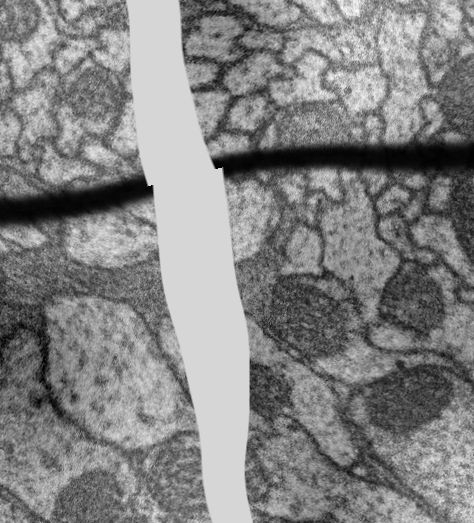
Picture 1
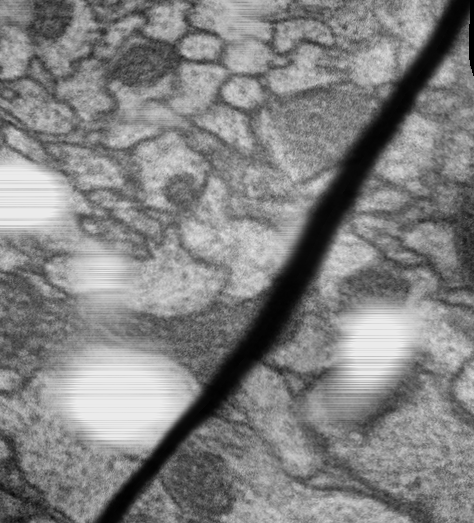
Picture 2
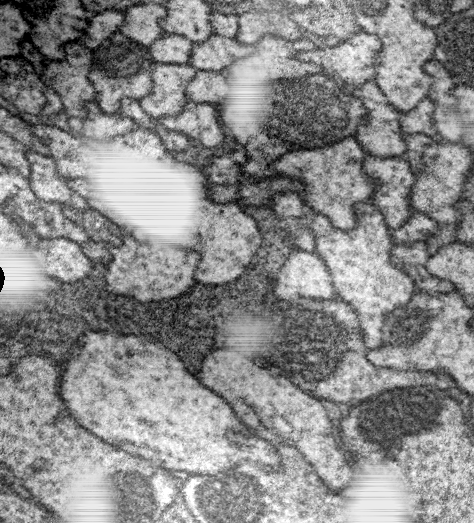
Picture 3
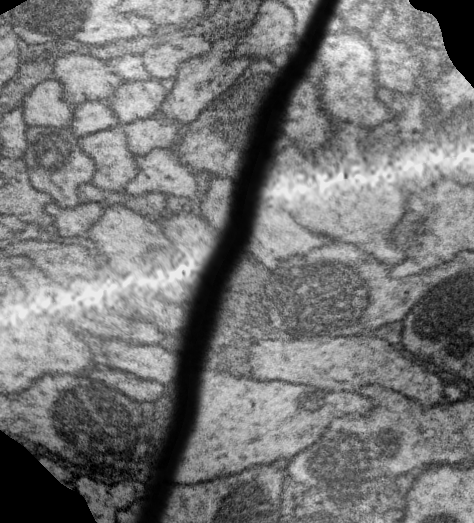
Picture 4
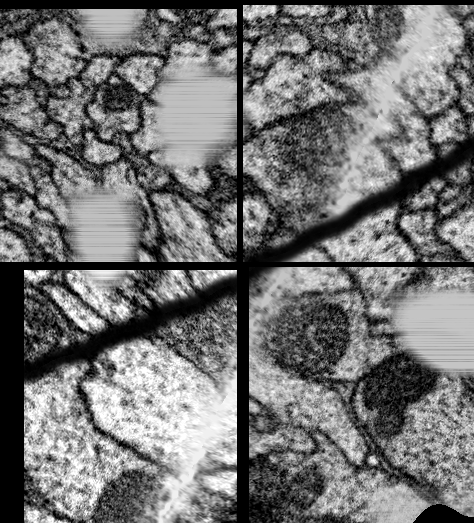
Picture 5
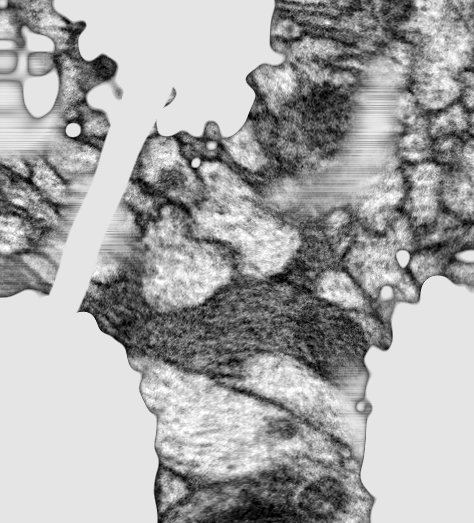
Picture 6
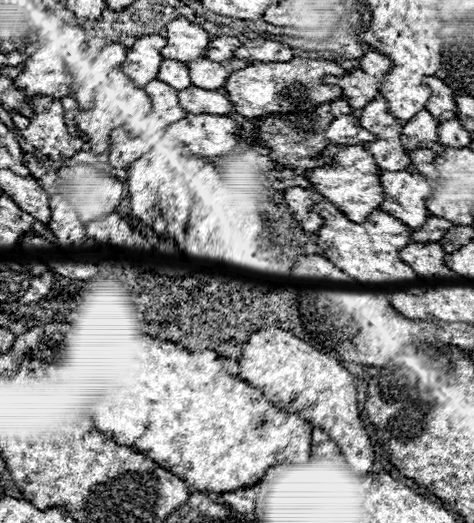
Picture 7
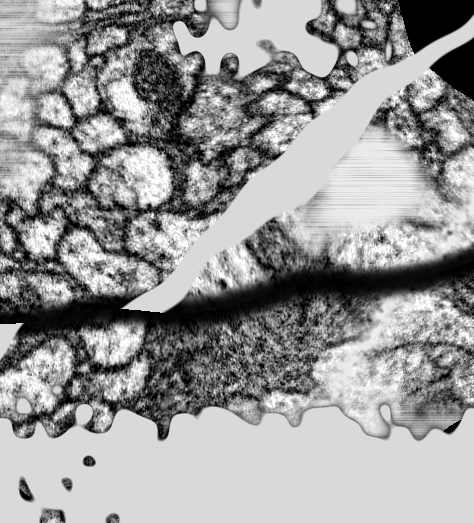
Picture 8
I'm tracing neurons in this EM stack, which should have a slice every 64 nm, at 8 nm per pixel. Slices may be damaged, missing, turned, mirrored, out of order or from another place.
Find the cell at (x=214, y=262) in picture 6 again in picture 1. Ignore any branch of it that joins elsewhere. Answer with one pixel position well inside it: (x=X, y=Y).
(x=110, y=238)

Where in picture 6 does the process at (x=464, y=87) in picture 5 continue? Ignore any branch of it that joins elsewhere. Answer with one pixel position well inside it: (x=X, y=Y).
(x=473, y=97)

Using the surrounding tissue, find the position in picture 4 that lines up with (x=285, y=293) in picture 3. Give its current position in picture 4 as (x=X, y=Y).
(x=266, y=263)

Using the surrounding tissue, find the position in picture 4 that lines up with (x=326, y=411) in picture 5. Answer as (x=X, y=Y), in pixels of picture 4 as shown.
(x=377, y=360)

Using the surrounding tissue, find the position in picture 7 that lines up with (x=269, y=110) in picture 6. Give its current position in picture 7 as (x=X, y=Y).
(x=238, y=111)

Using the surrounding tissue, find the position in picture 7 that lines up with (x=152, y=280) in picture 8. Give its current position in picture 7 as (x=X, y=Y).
(x=185, y=217)

